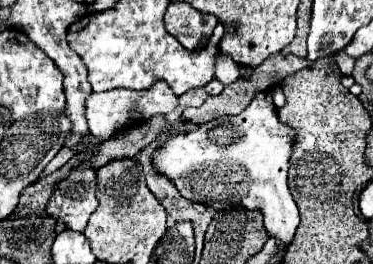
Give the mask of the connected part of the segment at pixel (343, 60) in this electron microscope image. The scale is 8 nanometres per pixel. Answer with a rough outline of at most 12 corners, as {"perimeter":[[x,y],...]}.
{"perimeter":[[343,50],[335,54],[341,74],[349,76],[353,72],[355,60]]}

